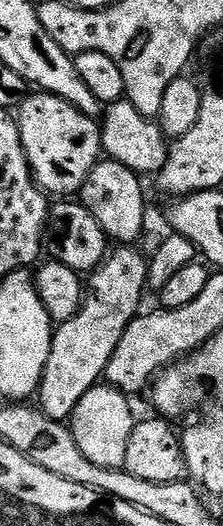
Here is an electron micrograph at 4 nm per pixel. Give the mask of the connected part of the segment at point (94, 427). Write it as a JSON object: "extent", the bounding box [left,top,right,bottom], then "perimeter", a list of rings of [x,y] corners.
{"extent":[71,384,135,470],"perimeter":[[[108,384],[92,386],[79,400],[71,419],[71,429],[75,436],[75,444],[79,444],[79,452],[91,460],[91,464],[99,464],[99,468],[124,470],[127,460],[127,440],[131,440],[131,432],[135,425],[133,406],[130,399],[115,387]]]}

